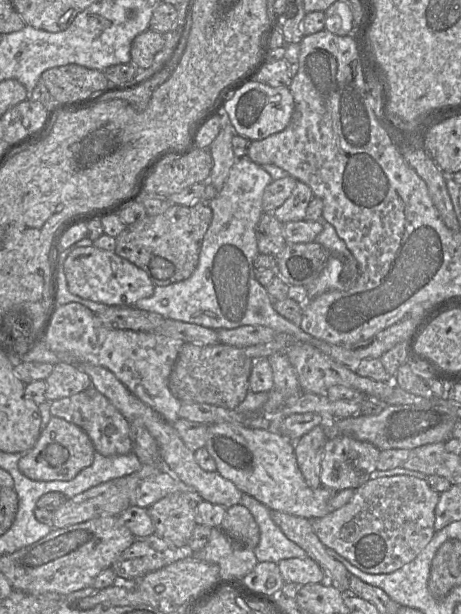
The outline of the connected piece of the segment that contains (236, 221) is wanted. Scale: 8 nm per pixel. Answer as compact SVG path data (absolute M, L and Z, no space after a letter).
M249 157L236 159L221 190L207 201L212 210L212 221L202 240L198 264L192 275L181 282L155 286L152 296L138 300L133 306L158 313L165 319L215 330L262 325L289 334L294 342L310 341L312 335L274 309L274 300L255 276L254 259L259 254L256 227L265 213L262 207L264 190L272 181L272 177Z

